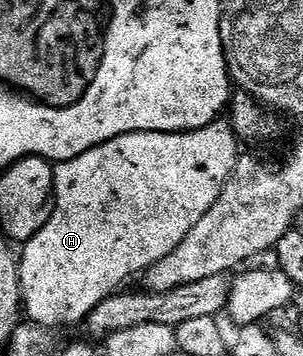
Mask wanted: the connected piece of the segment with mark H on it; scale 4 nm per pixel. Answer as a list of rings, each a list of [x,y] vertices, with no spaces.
[[[216,122],[192,132],[134,132],[133,134],[125,134],[113,138],[77,158],[56,163],[54,165],[55,189],[52,214],[41,230],[37,230],[31,240],[22,245],[23,257],[20,255],[17,260],[19,295],[26,319],[30,323],[48,330],[71,328],[74,324],[82,325],[86,321],[87,315],[98,304],[105,302],[110,296],[116,295],[126,285],[123,283],[130,276],[142,277],[154,264],[161,262],[161,258],[169,258],[169,254],[173,254],[173,250],[177,250],[177,246],[181,246],[185,234],[189,234],[189,230],[193,230],[193,226],[197,226],[197,222],[201,222],[201,218],[205,218],[205,214],[213,206],[213,202],[217,202],[223,189],[223,183],[231,177],[231,171],[237,159],[235,144],[237,145],[237,137],[231,129],[230,123]]]

